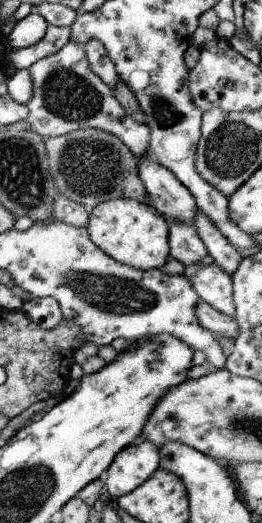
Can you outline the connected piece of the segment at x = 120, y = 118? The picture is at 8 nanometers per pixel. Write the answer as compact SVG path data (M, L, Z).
M69 41L56 54L40 59L29 67L28 70L31 72L33 80L33 95L26 104L29 108L27 121L40 136L47 139L65 135L78 129L89 129L92 127L101 131L108 131L122 139L124 144L130 149L130 152L135 154L139 160L140 157L151 154L149 143L151 135L150 127L144 123L136 122L122 108L120 102L116 100L113 90L107 84L104 84L104 81L95 72L92 72L85 49L81 44Z

